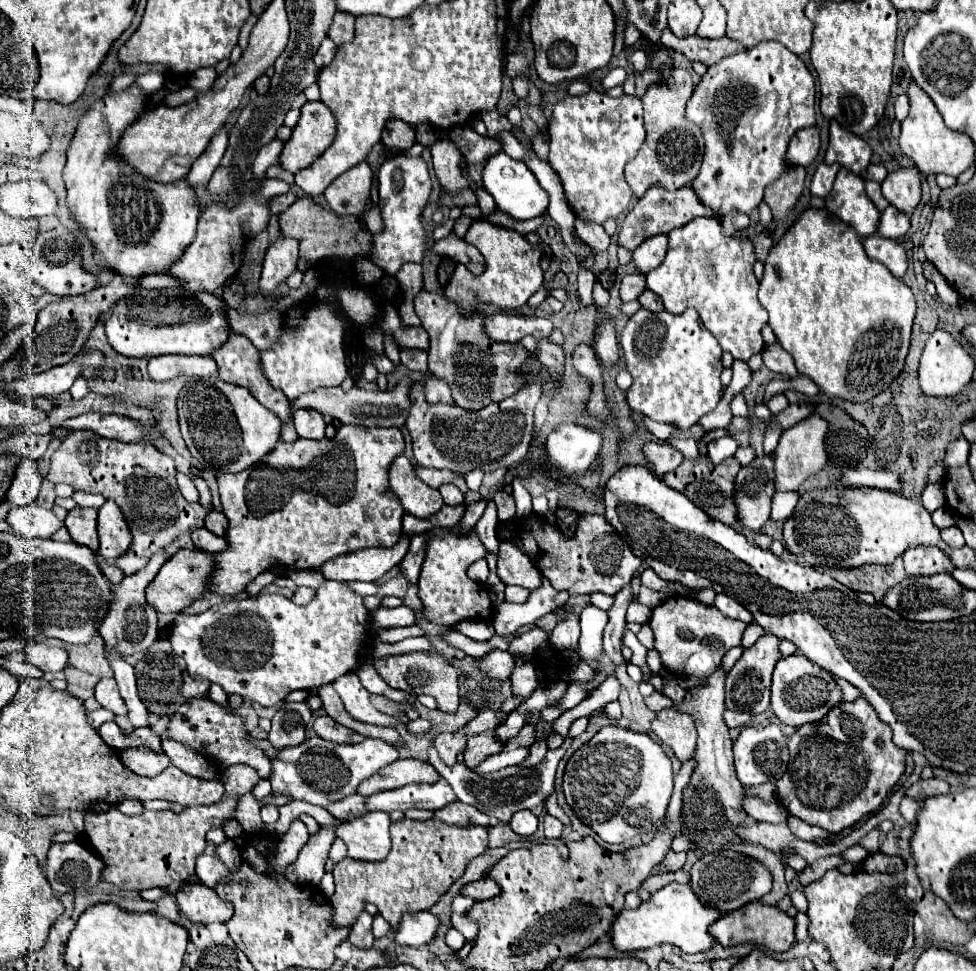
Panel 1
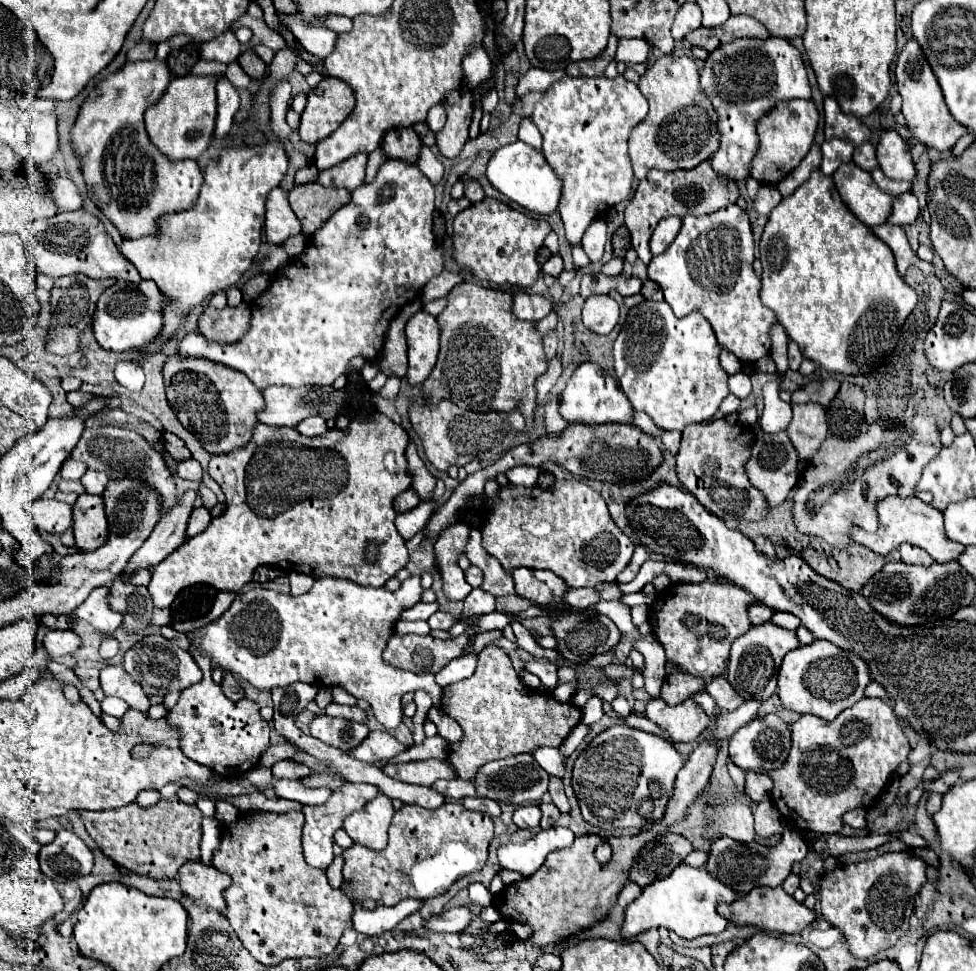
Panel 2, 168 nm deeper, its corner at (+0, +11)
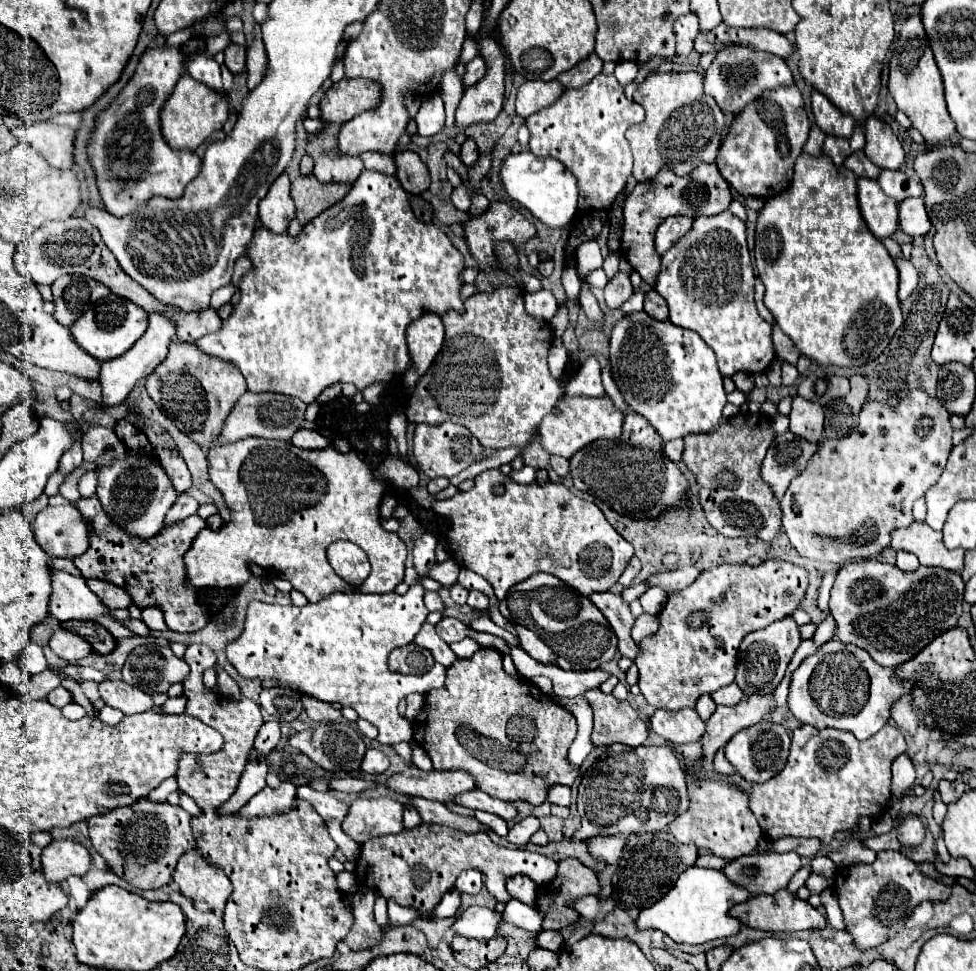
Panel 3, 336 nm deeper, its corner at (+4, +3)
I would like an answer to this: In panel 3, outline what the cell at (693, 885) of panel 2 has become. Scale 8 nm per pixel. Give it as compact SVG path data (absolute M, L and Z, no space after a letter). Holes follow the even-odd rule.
M690 867L686 869L676 885L668 891L664 899L660 899L654 907L642 909L636 921L638 929L660 929L676 943L700 945L718 937L730 937L740 931L740 921L730 915L732 905L744 903L750 899L750 893L734 885L722 871L704 869L704 867Z

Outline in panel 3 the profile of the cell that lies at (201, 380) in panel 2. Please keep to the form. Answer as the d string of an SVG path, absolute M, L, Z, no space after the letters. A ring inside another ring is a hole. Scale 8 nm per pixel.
M172 341L166 359L146 377L146 391L152 401L174 421L174 425L196 443L216 445L218 429L234 401L246 393L246 381L236 365L210 357L196 343Z

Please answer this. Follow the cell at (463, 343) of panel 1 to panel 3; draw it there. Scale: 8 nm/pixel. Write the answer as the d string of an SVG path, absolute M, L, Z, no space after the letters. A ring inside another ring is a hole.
M502 285L490 293L476 293L464 301L464 307L464 313L446 313L446 317L442 317L446 327L444 345L430 369L420 377L412 397L408 397L406 417L414 425L442 425L446 421L458 423L470 429L480 445L488 449L510 445L522 447L530 441L542 417L550 413L554 403L564 395L560 383L550 375L546 363L554 339L550 323L526 313L524 291L520 287Z

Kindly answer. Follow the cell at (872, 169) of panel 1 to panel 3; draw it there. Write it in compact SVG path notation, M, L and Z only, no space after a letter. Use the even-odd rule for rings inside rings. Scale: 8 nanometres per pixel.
M856 151L856 153L852 153L852 155L846 159L844 165L846 165L848 169L852 169L858 177L876 179L876 177L882 173L882 169L880 169L878 165L874 165L874 163L864 155L864 151Z

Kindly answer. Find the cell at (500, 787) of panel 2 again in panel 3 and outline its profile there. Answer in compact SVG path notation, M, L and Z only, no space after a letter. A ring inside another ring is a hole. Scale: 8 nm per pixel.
M556 785L554 789L550 789L550 797L548 797L548 801L550 801L550 803L556 803L556 805L570 807L570 787Z

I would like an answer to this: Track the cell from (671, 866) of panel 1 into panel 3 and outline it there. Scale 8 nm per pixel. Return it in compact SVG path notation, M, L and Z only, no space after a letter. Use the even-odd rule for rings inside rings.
M644 833L634 839L634 843L624 851L618 861L616 873L612 875L612 899L616 907L624 909L632 919L656 901L660 901L676 883L680 873L684 873L698 859L698 847L688 843L678 843L670 833Z

